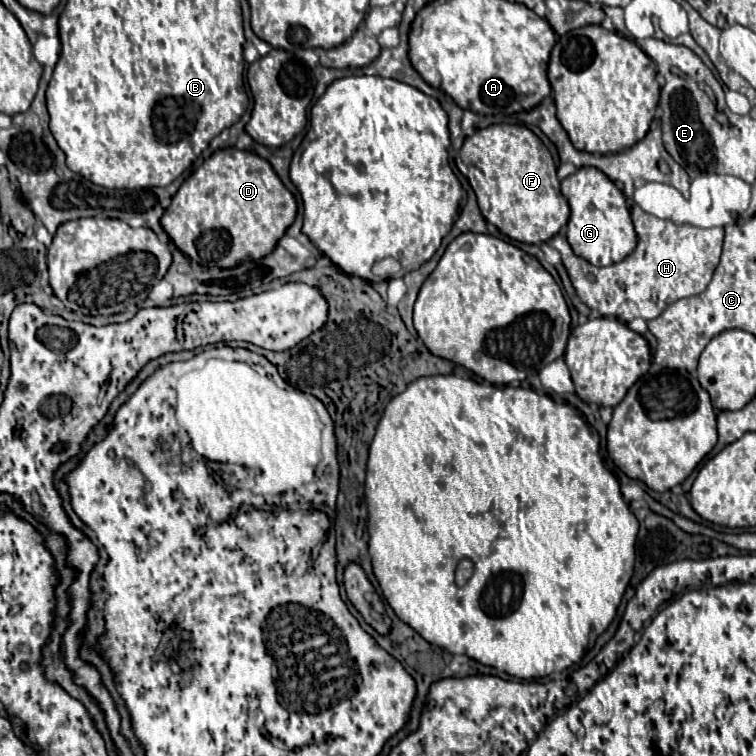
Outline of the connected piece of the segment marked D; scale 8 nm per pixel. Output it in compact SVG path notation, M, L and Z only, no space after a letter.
M227 147L215 151L179 187L161 225L173 243L195 263L231 269L245 257L253 261L273 253L279 239L293 225L297 201L281 183L267 159Z

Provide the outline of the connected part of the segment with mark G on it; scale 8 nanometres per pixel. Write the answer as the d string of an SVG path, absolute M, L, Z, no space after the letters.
M581 167L561 181L561 193L569 201L571 217L567 225L567 239L575 255L591 265L613 265L625 259L637 245L637 235L631 223L631 213L625 195L615 183L595 167Z

